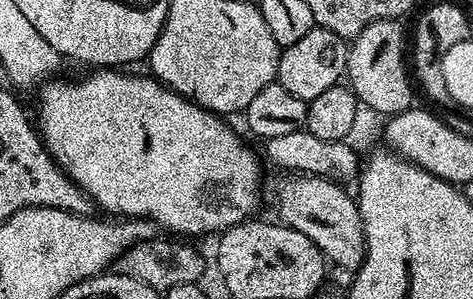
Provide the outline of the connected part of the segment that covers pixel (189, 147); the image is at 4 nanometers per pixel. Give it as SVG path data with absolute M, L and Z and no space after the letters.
M102 67L99 68L97 71L90 71L87 73L90 74L88 74L87 77L83 79L83 81L58 81L59 79L50 79L47 80L45 84L43 84L41 88L37 90L37 93L39 93L38 121L36 117L36 128L41 136L43 145L46 146L46 149L48 150L48 152L50 152L50 156L54 158L55 163L57 163L58 166L62 168L64 172L66 172L68 176L70 176L70 178L73 179L80 186L81 189L83 189L84 192L86 192L86 194L88 194L91 202L93 202L93 204L97 206L97 208L99 205L99 207L102 208L104 212L106 212L103 214L113 215L115 218L118 219L145 219L148 221L153 221L155 226L157 226L159 230L167 229L167 231L162 231L165 231L167 234L170 235L185 235L187 238L202 237L205 235L205 233L214 233L213 235L221 235L225 233L226 230L231 229L233 225L239 225L241 221L251 220L251 218L253 218L255 214L257 214L254 212L256 212L258 209L258 184L260 184L262 181L263 162L260 160L260 157L260 162L258 162L257 155L254 154L253 151L250 150L249 147L246 146L240 138L238 138L237 131L234 130L228 122L226 122L229 120L227 120L225 116L212 113L208 109L201 109L195 101L189 101L188 98L182 97L178 93L173 93L173 91L171 91L171 89L169 89L167 85L163 85L161 81L155 79L153 76L150 75L145 75L146 77L133 77L133 75L130 74L130 71L119 71L117 68L114 67Z

